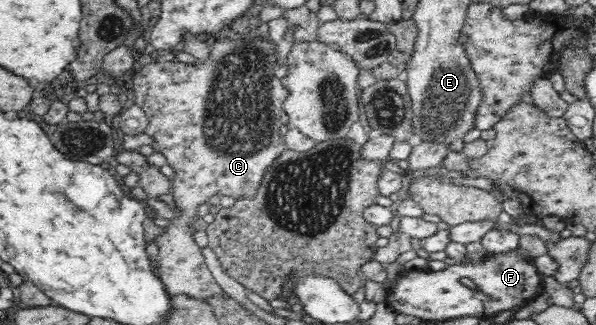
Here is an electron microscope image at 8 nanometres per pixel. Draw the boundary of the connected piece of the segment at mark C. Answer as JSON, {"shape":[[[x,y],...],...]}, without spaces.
{"shape":[[[224,37],[222,39],[216,39],[216,42],[212,44],[208,56],[206,58],[196,58],[195,63],[184,63],[180,61],[152,61],[145,66],[141,67],[132,77],[132,87],[135,93],[135,103],[137,103],[148,116],[148,127],[144,131],[145,135],[150,136],[154,142],[152,142],[152,148],[154,154],[158,153],[166,159],[166,165],[170,166],[174,170],[174,174],[170,178],[171,180],[171,194],[174,198],[174,203],[178,209],[178,215],[170,219],[170,223],[164,227],[164,231],[154,239],[156,245],[158,245],[158,258],[160,259],[160,271],[158,271],[158,276],[160,276],[161,282],[165,285],[165,290],[167,294],[172,297],[175,295],[180,295],[183,293],[188,297],[198,297],[200,300],[207,300],[210,298],[228,298],[226,293],[220,288],[218,284],[214,281],[212,273],[208,270],[208,267],[204,261],[203,250],[196,246],[195,243],[195,231],[192,228],[194,225],[194,220],[198,216],[198,208],[203,204],[207,204],[210,198],[214,196],[228,196],[234,198],[236,201],[238,199],[254,199],[256,193],[262,185],[264,174],[268,171],[268,167],[271,167],[276,159],[280,158],[280,155],[284,154],[285,143],[282,142],[283,133],[281,133],[282,127],[282,115],[285,114],[285,109],[283,108],[284,100],[289,96],[289,89],[284,87],[283,79],[278,78],[274,71],[280,67],[278,64],[278,52],[276,50],[276,45],[272,40],[264,40],[263,38],[255,37],[251,39],[244,39],[242,37],[237,39],[232,39],[230,37]]]}

